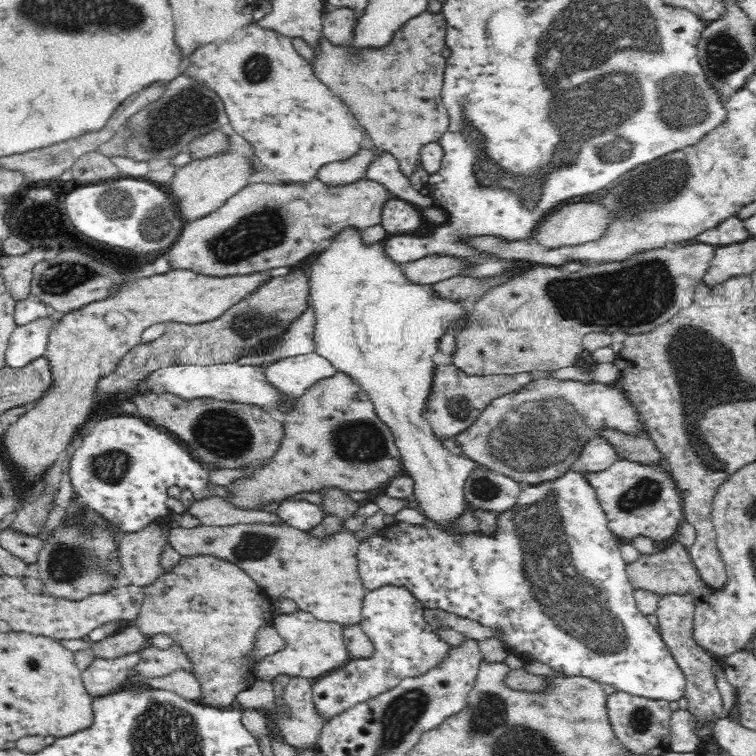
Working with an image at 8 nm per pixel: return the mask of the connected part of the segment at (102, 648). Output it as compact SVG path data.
M127 627L120 632L94 642L88 651L74 653L76 664L81 671L87 669L95 659L114 660L141 651L150 640L138 627Z

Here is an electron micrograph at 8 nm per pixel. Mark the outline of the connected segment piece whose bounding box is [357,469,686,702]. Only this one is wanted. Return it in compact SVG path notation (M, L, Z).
M580 469L568 472L562 479L540 486L526 487L519 494L517 503L508 510L499 512L492 532L481 530L472 532L453 532L444 528L436 528L427 524L408 524L396 521L392 526L383 527L377 534L370 534L359 541L357 550L358 574L362 585L367 592L380 591L382 588L395 587L404 589L418 604L426 608L442 608L456 614L460 618L477 622L478 626L491 632L491 638L501 644L506 651L514 654L525 663L538 662L548 666L552 672L564 672L567 675L580 675L591 678L599 684L610 684L614 690L632 696L641 696L647 699L660 699L672 702L680 700L686 694L685 674L677 665L665 642L661 639L652 625L642 616L635 607L633 597L635 589L630 583L627 573L627 564L620 555L622 539L615 535L608 527L605 514L599 507L593 490L580 478Z

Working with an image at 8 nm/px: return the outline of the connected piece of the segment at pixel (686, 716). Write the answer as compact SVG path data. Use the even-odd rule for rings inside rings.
M678 709L672 712L670 720L670 746L669 750L677 753L693 752L702 742L694 736L696 718L688 709Z

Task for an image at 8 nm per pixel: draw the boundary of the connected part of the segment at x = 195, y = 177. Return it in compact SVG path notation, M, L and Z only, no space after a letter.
M237 134L225 135L225 147L203 157L193 158L181 166L170 181L173 194L180 203L181 214L188 220L199 219L220 208L225 200L250 184L257 172L258 158L252 144Z

